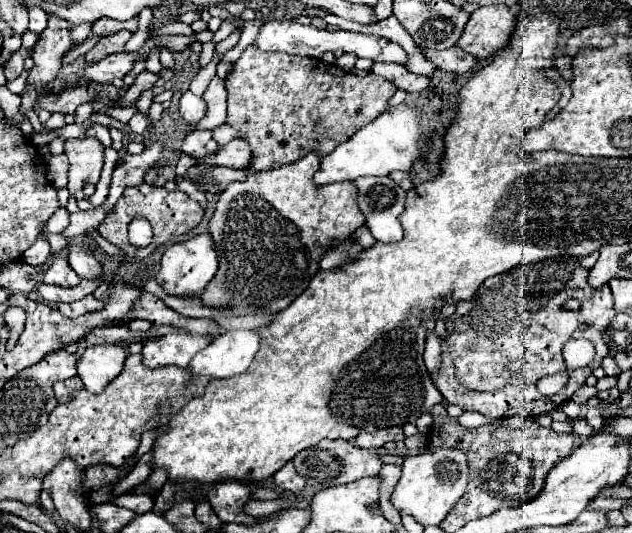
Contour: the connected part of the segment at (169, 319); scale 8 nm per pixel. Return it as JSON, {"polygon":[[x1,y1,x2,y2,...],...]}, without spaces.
{"polygon":[[144,293,140,301,136,303,134,317,136,319,146,319,152,325,170,325,174,329,188,329,188,331,198,331,198,333,212,333,214,337,222,333,222,329,216,325,214,319,192,319,192,317,182,317,180,313,172,311,166,307,160,299,156,299,150,293]]}

